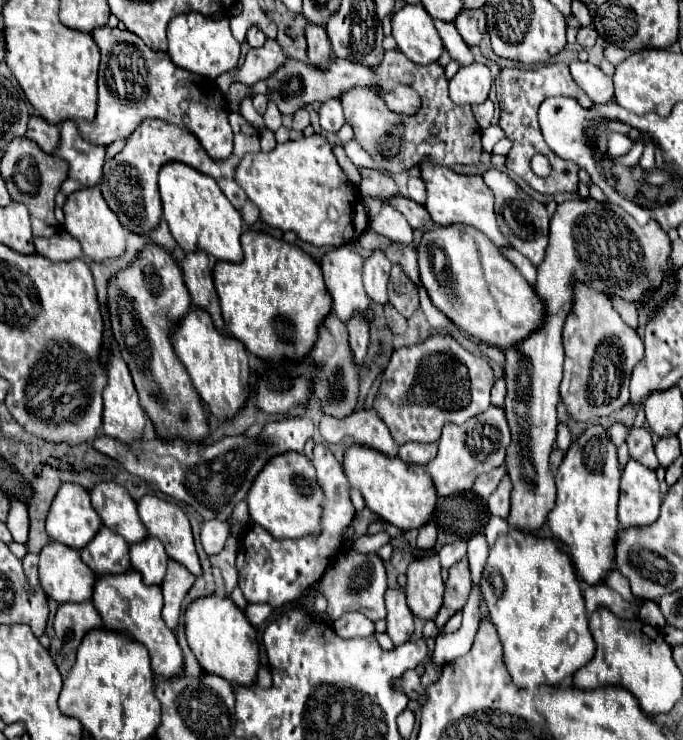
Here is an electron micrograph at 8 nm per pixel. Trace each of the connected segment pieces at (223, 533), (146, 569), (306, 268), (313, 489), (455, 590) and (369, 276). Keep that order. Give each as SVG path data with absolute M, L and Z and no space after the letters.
M207 520L207 522L203 522L203 526L201 526L201 544L203 544L203 548L205 548L205 552L207 552L209 556L221 552L227 536L229 536L227 522Z
M153 536L131 544L131 566L143 574L145 584L161 584L165 578L165 566L169 556L165 554L163 544Z
M255 230L243 232L243 244L245 244L243 262L215 262L213 268L215 290L219 294L223 320L229 334L241 340L249 352L253 352L263 360L279 362L283 358L299 360L307 356L315 346L319 322L331 312L331 294L323 284L319 264L295 244L287 243L265 232Z
M283 452L277 458L273 456L251 484L247 504L251 520L279 540L303 538L307 534L319 532L321 528L323 492L317 484L311 460L301 452Z
M461 560L449 568L449 580L445 584L445 600L439 614L433 620L437 628L443 628L447 620L465 606L469 592L471 592L471 572L467 568L467 560Z
M373 250L363 262L363 286L369 298L379 304L387 302L387 280L389 280L391 262L381 250Z

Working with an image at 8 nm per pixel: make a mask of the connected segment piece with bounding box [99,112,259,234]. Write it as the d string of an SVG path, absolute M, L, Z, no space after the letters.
M229 112L229 124L235 132L235 150L227 160L211 160L205 148L199 144L199 140L185 128L167 124L163 120L155 120L155 118L139 124L139 128L129 136L125 148L115 158L105 162L103 176L99 182L105 202L119 216L121 224L139 234L147 234L151 228L157 226L157 222L161 220L161 198L157 188L157 174L159 174L159 168L171 160L185 162L197 168L199 172L211 176L219 184L221 192L229 198L229 202L237 210L241 210L247 202L247 194L235 182L233 172L239 160L243 158L243 154L259 152L259 136L257 136L257 130L239 112Z

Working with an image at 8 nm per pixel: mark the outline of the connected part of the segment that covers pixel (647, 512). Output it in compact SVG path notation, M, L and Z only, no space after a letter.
M629 460L621 476L619 522L621 528L649 526L657 520L661 506L659 480L655 470L643 468L637 460Z

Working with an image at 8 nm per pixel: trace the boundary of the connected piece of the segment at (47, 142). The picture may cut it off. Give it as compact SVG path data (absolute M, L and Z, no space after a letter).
M31 116L25 136L27 136L29 140L37 142L43 152L51 154L53 148L55 148L55 144L59 142L59 126L49 124L47 120L43 120L43 118L39 118L39 116Z

